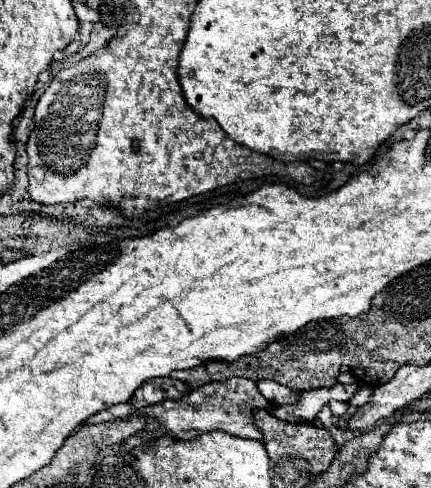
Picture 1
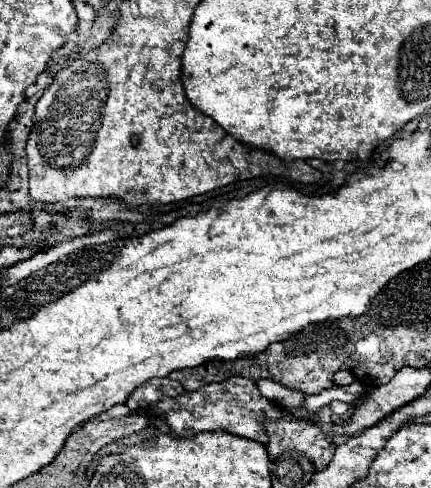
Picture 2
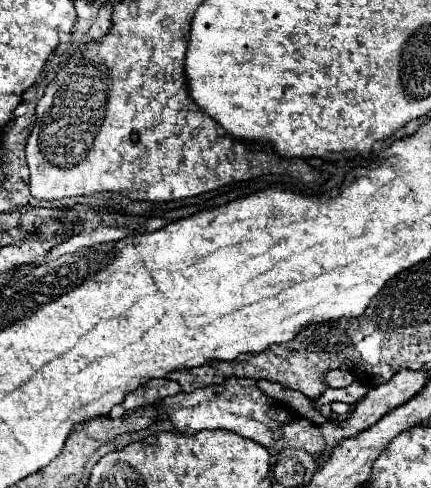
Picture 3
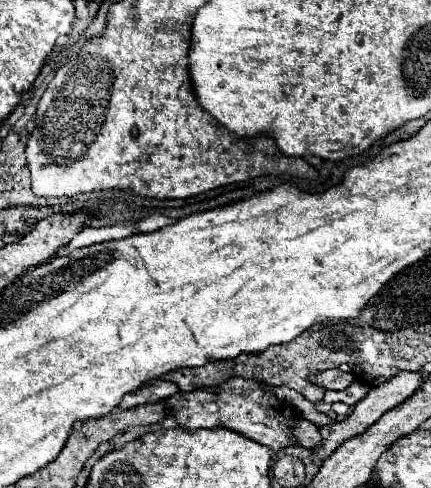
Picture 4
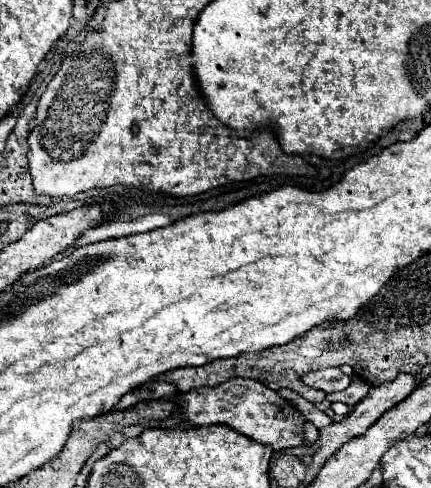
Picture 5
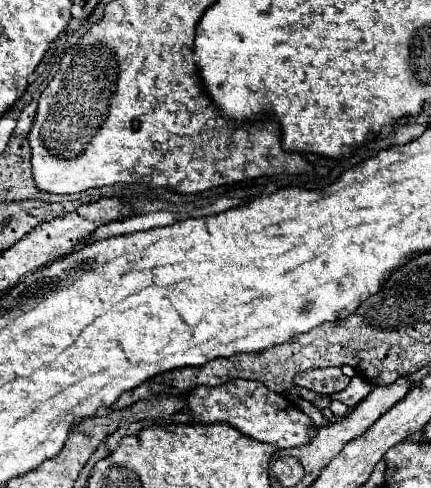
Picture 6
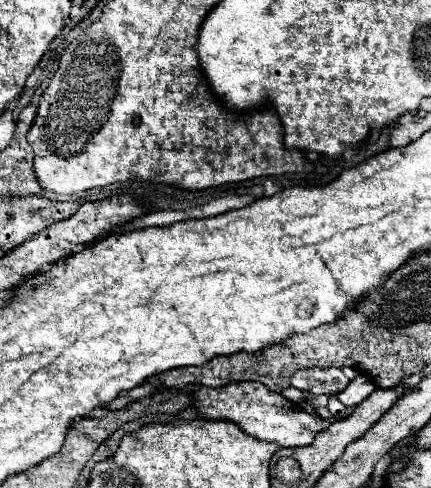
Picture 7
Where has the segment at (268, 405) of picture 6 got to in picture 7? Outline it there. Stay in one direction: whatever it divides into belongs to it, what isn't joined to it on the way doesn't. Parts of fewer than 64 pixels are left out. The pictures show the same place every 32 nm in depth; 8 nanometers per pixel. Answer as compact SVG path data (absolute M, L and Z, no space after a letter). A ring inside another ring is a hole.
M232 382L220 388L200 386L196 390L196 396L192 396L192 406L196 408L198 416L202 416L204 420L230 420L246 434L258 440L276 442L280 448L308 446L312 444L314 436L320 430L328 428L330 424L328 420L310 416L304 410L296 410L298 406L294 406L294 402L286 400L282 394L270 392L260 382Z

